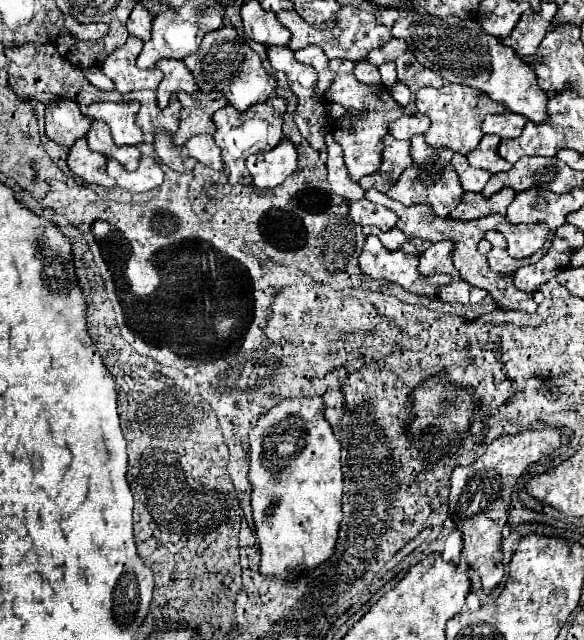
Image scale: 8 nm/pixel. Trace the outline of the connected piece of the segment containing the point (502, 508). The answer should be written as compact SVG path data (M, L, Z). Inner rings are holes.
M553 427L527 429L517 435L501 435L487 451L471 465L455 467L451 475L449 513L463 533L463 557L479 573L483 591L491 593L503 579L503 551L501 551L501 529L507 523L513 485L525 473L525 469L549 455L561 445L561 431Z

